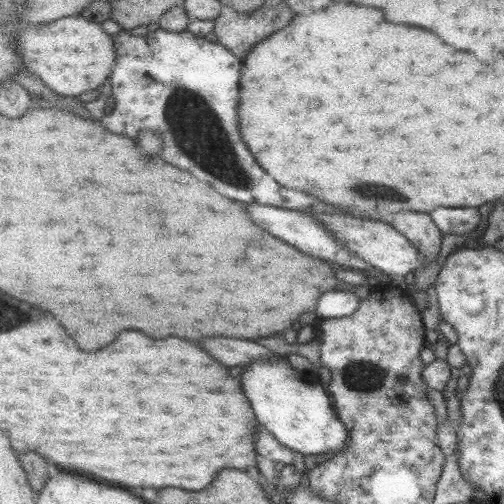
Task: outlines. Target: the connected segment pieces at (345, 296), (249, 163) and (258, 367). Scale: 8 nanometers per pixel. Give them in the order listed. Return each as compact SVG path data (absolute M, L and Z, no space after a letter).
M327 290L317 298L315 314L318 321L324 318L339 318L351 314L358 305L359 298L354 293L345 290Z
M156 29L146 32L145 36L131 36L127 30L113 34L117 58L109 77L111 96L114 100L113 110L101 118L103 126L113 134L123 134L127 138L135 138L139 130L153 130L161 134L163 140L163 160L189 172L197 180L211 184L219 194L231 200L241 202L257 202L267 206L278 206L287 210L313 213L345 213L344 208L334 208L315 198L309 198L301 192L281 188L249 154L247 147L241 142L237 132L235 118L237 106L238 79L241 74L240 59L230 50L217 42L207 42L187 29L169 32Z
M284 356L259 358L245 366L241 378L243 394L248 398L256 422L281 446L301 454L342 452L347 431L331 408L326 389L311 382L305 374L298 375Z

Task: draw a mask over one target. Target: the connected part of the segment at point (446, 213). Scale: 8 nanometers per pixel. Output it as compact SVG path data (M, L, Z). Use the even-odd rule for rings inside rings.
M478 207L435 208L429 216L442 235L461 236L477 227L479 220L482 219L482 211L483 209Z

